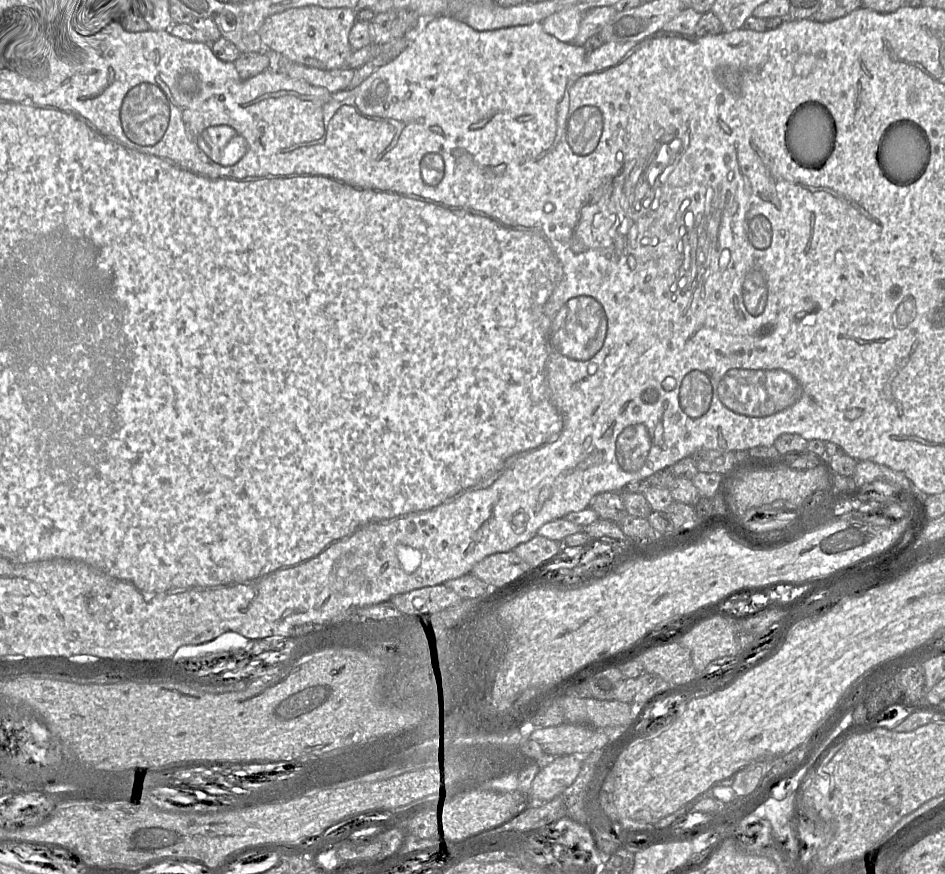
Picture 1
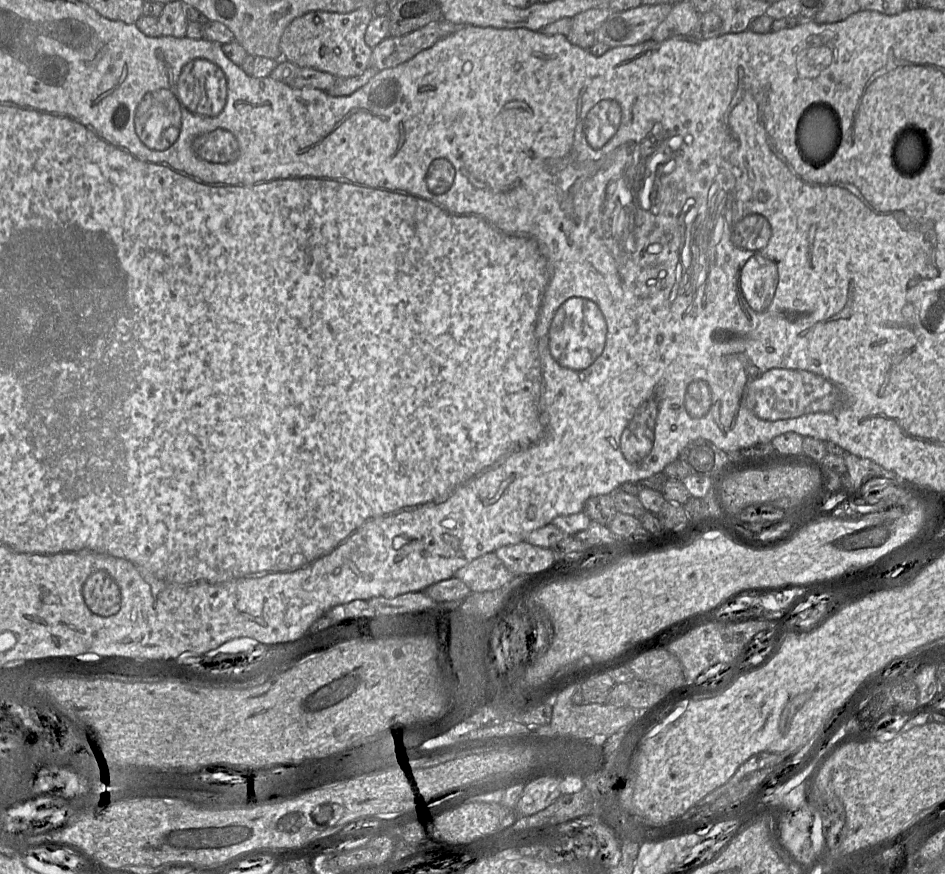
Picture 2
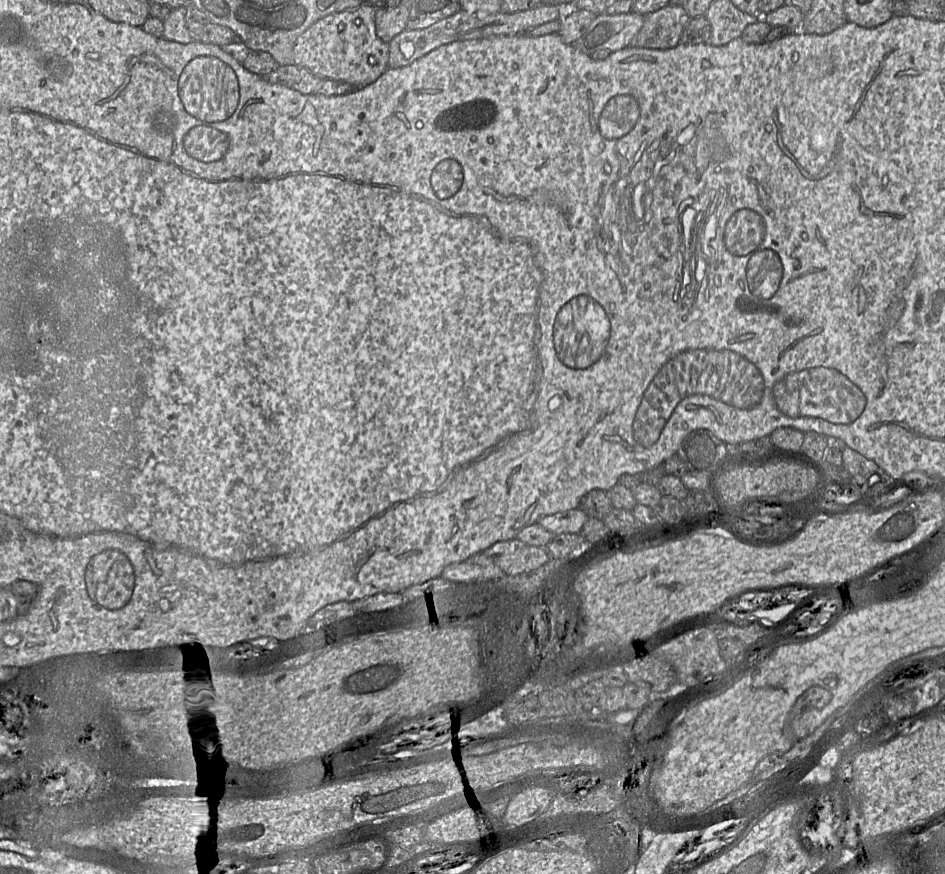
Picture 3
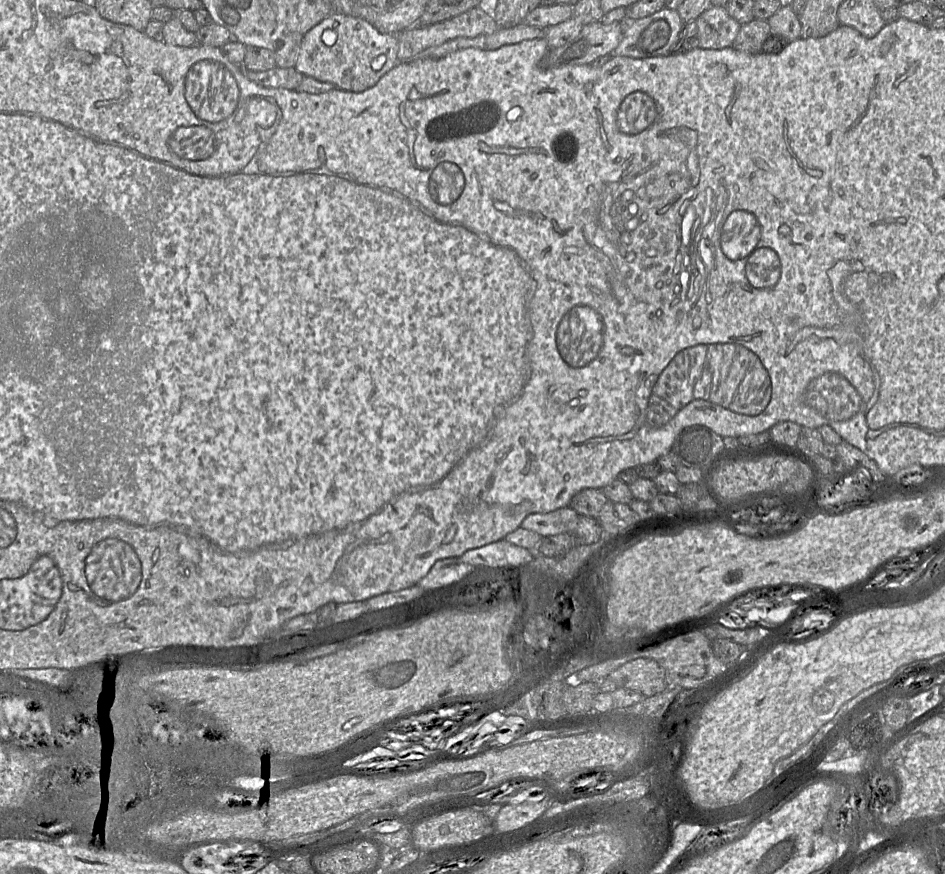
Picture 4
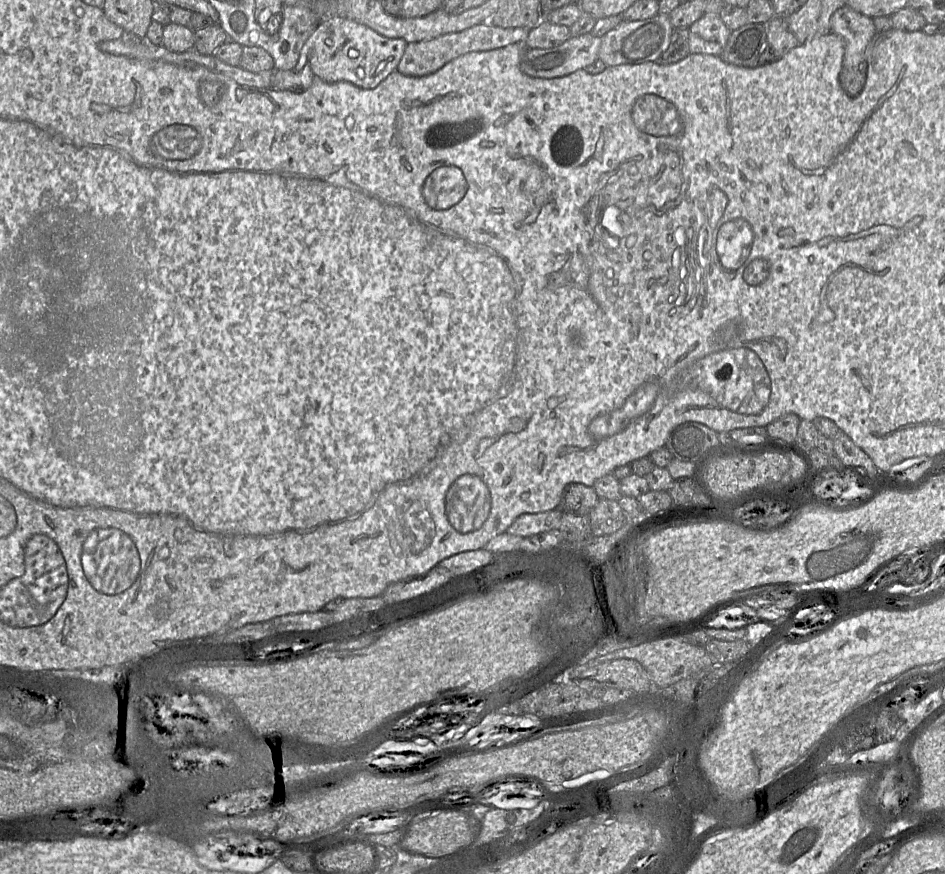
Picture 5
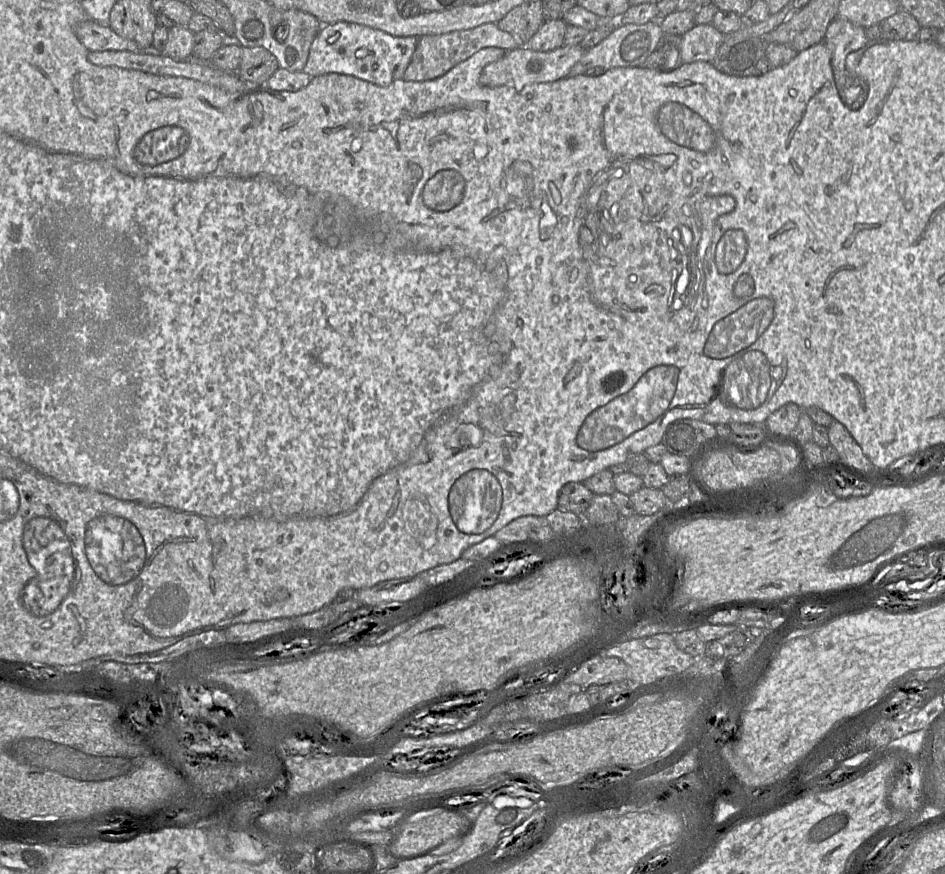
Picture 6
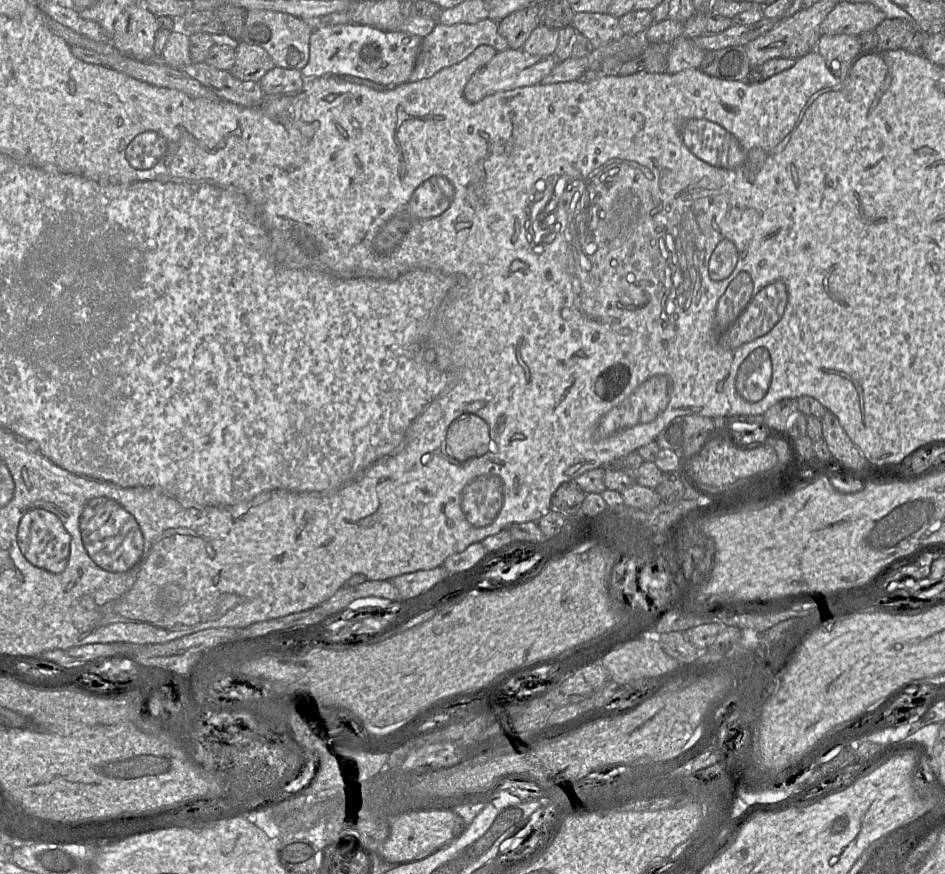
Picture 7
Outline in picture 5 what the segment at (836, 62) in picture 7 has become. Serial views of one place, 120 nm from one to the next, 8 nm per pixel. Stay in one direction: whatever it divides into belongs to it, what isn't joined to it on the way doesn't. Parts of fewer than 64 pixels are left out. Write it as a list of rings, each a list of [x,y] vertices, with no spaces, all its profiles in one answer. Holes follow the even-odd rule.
[[[847,5],[837,9],[830,20],[830,30],[840,35],[845,42],[846,63],[863,58],[863,51],[877,33],[873,18],[856,12]]]

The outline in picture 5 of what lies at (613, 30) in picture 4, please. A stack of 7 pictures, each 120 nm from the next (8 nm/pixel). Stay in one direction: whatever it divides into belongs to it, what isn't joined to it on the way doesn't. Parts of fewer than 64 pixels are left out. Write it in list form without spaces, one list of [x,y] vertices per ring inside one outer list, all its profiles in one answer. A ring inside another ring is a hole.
[[[586,33],[551,49],[525,48],[520,68],[535,78],[557,78],[585,69],[598,60],[601,38]]]

